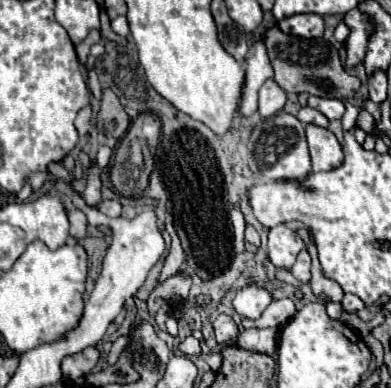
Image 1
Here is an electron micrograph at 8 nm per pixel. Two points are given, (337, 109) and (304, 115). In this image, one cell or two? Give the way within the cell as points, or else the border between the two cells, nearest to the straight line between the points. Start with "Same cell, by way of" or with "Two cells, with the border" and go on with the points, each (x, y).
Two cells, with the border (308, 105), (310, 106), (310, 108), (315, 108), (316, 110), (319, 110), (322, 114), (324, 114), (326, 118), (328, 118), (329, 121)

